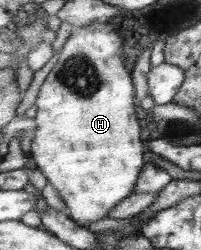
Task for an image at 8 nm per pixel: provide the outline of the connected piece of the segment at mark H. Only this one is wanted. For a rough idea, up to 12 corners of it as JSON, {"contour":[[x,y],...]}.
{"contour":[[111,20],[73,29],[29,156],[95,224],[143,168]]}

